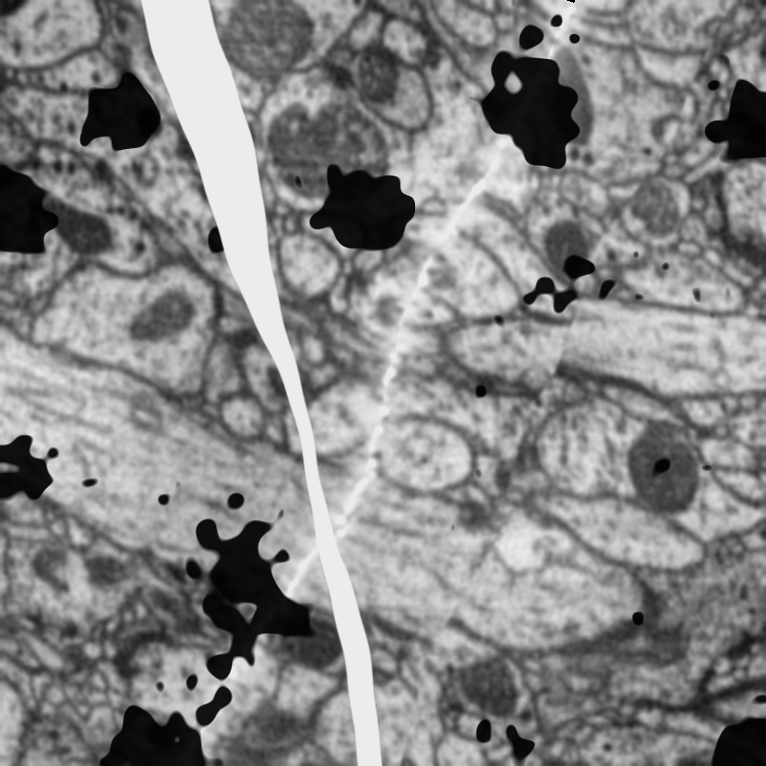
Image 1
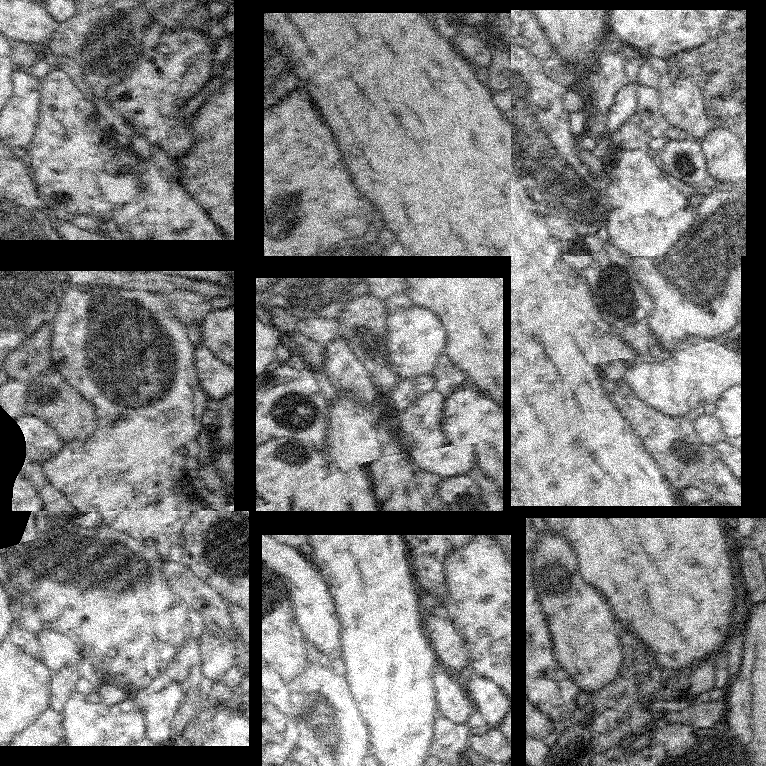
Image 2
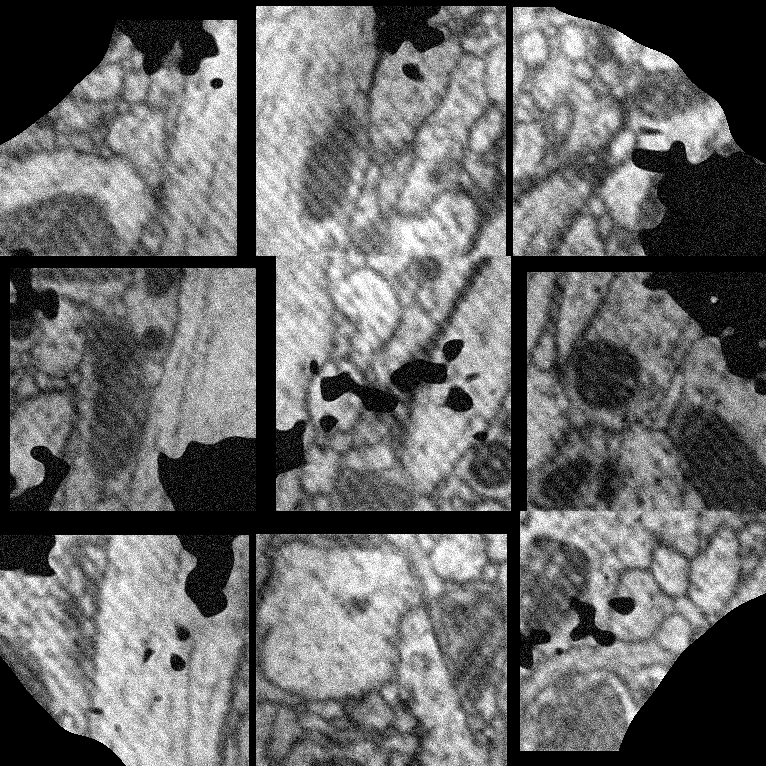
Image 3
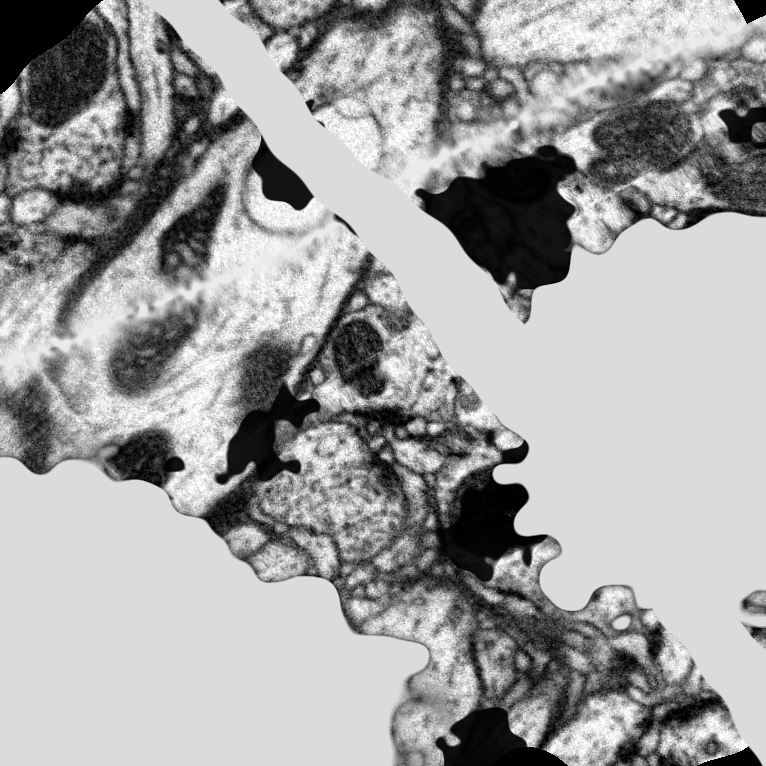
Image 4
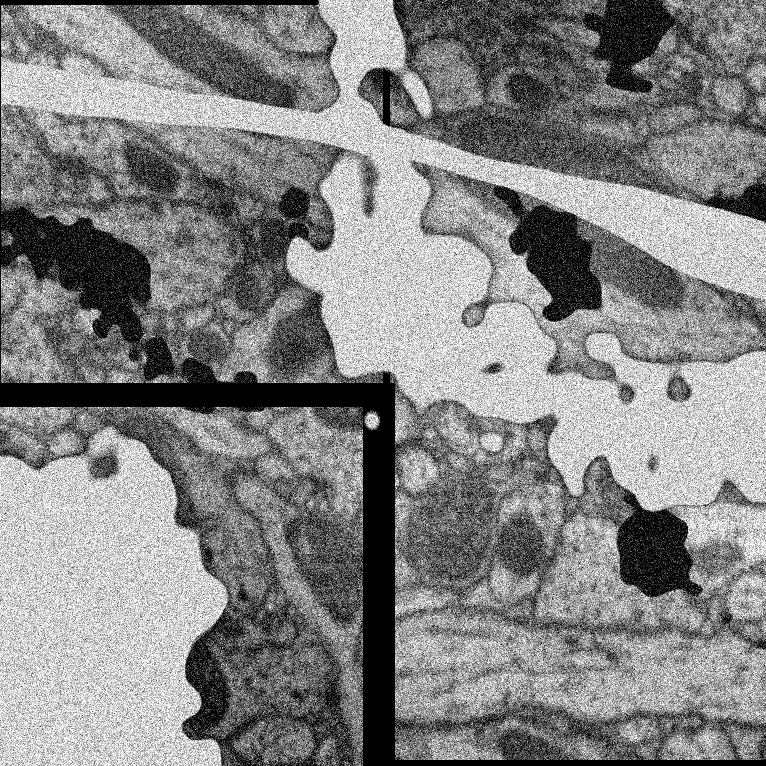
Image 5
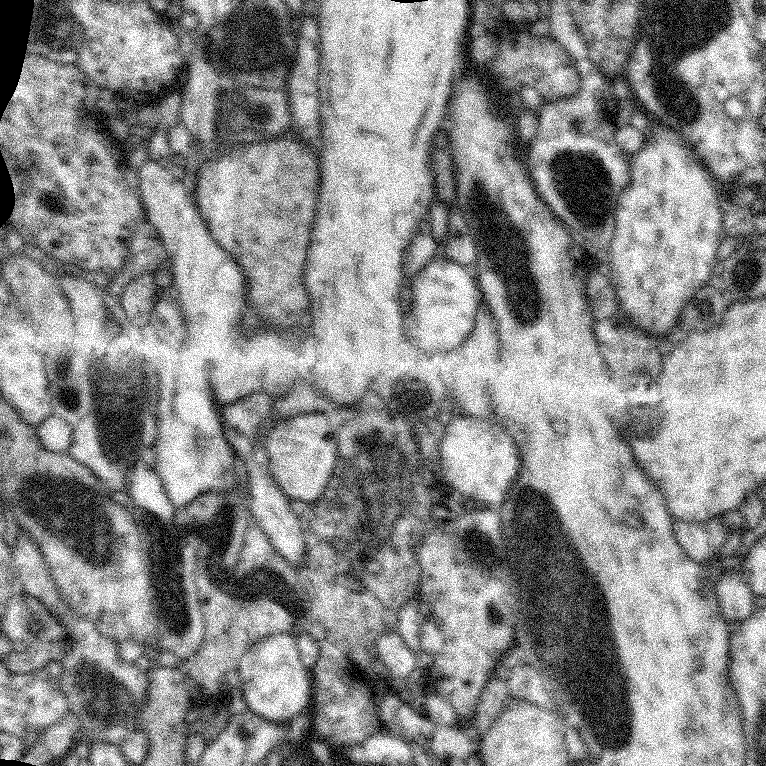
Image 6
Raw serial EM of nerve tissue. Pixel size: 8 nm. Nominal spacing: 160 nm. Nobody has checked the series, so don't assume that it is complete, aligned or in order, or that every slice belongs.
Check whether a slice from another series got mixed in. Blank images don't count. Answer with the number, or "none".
4

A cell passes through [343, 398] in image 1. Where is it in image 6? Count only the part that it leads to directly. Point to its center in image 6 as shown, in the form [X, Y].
[445, 301]

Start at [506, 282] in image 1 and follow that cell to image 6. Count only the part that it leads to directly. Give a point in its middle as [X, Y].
[302, 450]

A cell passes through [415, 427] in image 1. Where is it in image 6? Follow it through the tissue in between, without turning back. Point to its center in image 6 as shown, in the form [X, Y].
[477, 457]

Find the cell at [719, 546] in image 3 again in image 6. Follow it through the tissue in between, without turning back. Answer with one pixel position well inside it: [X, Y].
[23, 380]

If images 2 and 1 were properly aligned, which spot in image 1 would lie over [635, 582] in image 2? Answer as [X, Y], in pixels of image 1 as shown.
[625, 594]

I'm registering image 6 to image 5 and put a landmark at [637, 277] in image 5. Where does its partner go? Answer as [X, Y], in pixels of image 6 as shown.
[602, 678]

